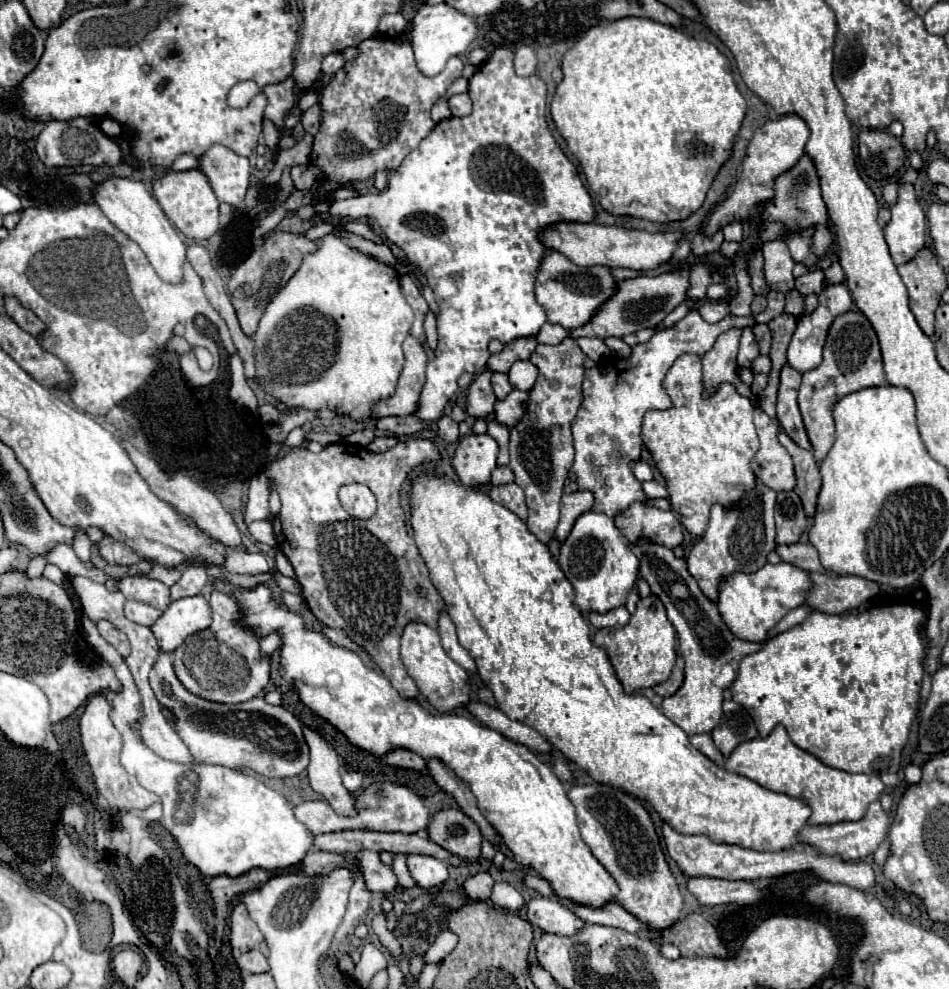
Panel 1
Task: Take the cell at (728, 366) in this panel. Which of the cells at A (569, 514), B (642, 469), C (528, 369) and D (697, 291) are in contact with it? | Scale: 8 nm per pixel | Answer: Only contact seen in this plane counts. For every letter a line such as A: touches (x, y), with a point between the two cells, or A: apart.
A: apart
B: apart
C: apart
D: apart

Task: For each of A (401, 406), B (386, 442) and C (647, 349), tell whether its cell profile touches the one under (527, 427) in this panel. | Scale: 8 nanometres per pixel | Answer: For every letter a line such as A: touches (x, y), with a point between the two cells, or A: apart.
A: apart
B: apart
C: touches (573, 422)

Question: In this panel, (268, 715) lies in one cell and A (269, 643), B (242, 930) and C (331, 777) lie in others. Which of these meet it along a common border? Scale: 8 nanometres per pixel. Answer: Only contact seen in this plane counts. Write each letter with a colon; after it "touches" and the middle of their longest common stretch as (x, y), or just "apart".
A: apart
B: apart
C: touches (308, 747)

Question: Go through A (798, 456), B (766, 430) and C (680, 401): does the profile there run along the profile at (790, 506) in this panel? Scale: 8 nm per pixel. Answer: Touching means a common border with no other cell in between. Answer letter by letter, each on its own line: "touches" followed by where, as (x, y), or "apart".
A: touches (801, 503)
B: touches (785, 490)
C: apart

